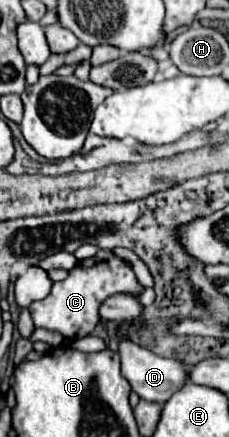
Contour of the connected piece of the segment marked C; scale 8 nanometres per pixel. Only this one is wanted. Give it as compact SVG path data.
M100 249L94 257L80 261L64 281L54 283L50 295L42 301L34 301L28 307L28 311L32 313L32 321L36 327L58 331L66 339L78 339L78 337L86 337L92 333L92 329L100 321L98 307L106 297L114 293L138 295L142 293L142 289L144 287L136 281L132 267L124 259L116 257L108 249Z

